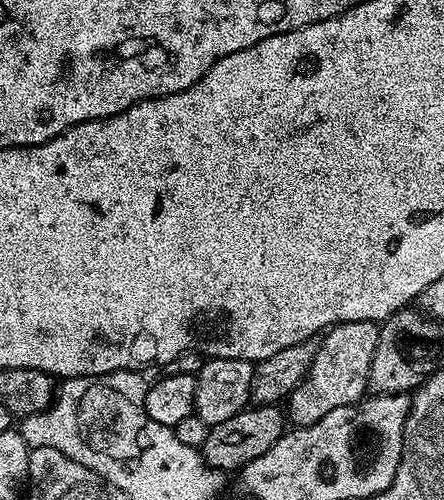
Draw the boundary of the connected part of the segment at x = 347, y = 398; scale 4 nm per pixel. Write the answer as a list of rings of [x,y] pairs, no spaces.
[[[340,322],[339,325],[330,327],[322,335],[323,343],[321,341],[318,343],[311,371],[307,373],[306,378],[301,380],[301,384],[297,384],[297,388],[290,398],[286,399],[285,410],[290,421],[292,418],[295,421],[292,423],[296,427],[308,426],[321,420],[321,416],[325,416],[325,412],[329,412],[333,408],[352,406],[353,403],[360,401],[369,390],[367,377],[369,376],[369,366],[373,364],[373,354],[377,348],[378,339],[379,326],[374,322]]]

